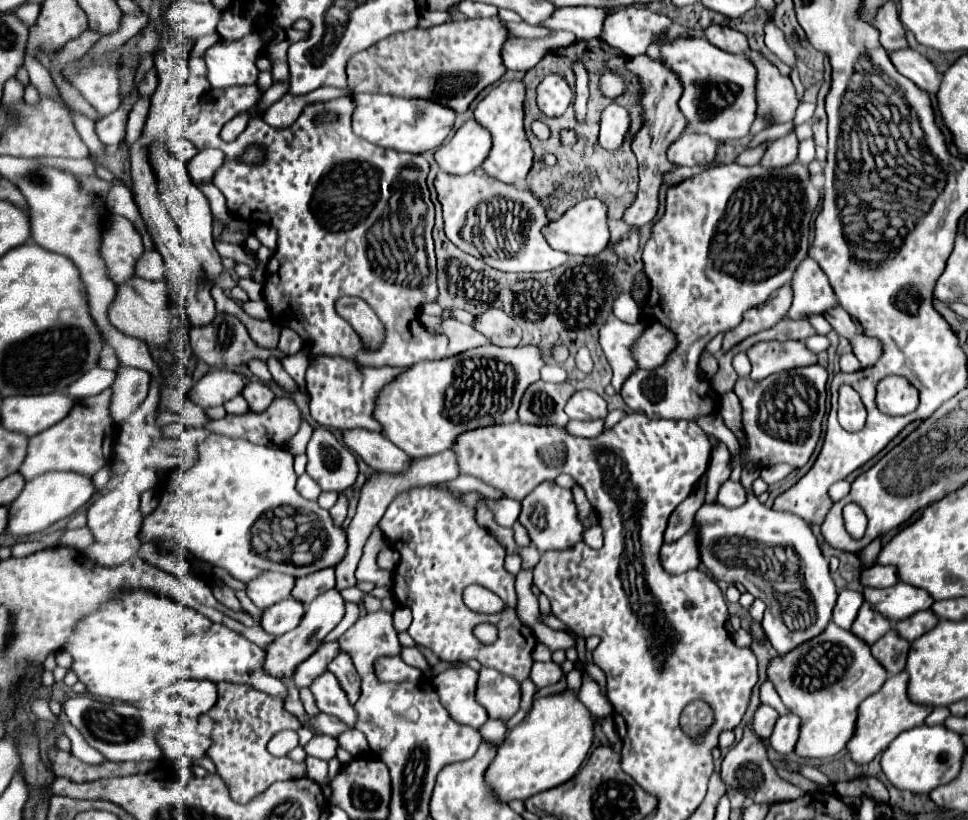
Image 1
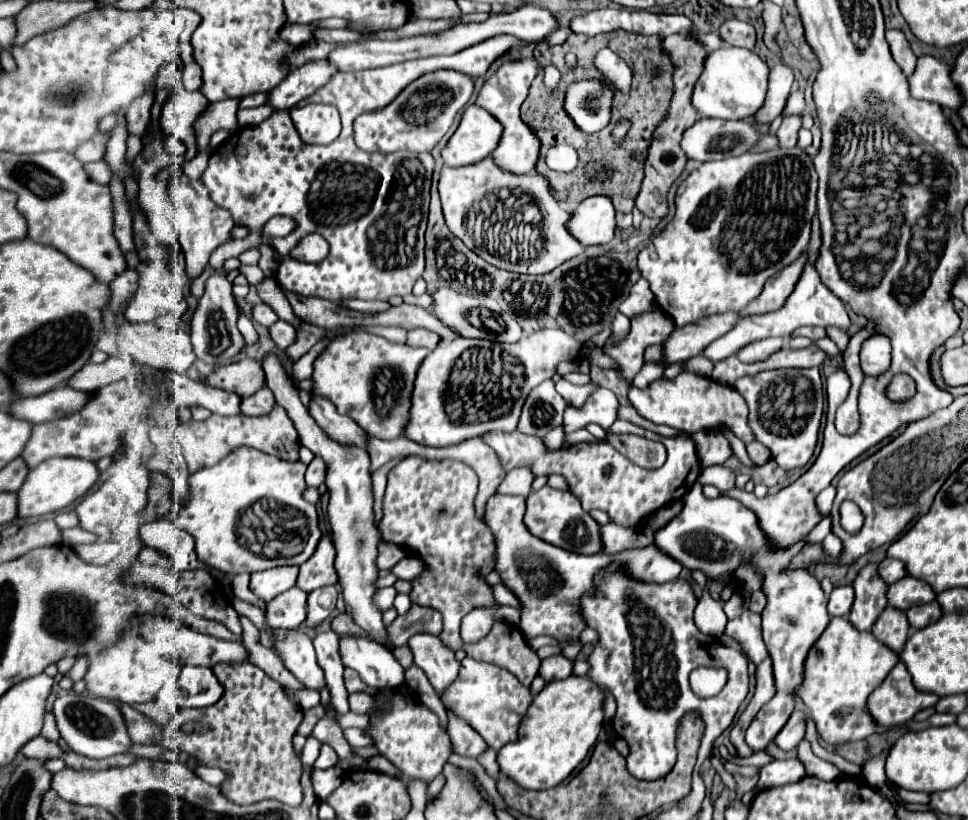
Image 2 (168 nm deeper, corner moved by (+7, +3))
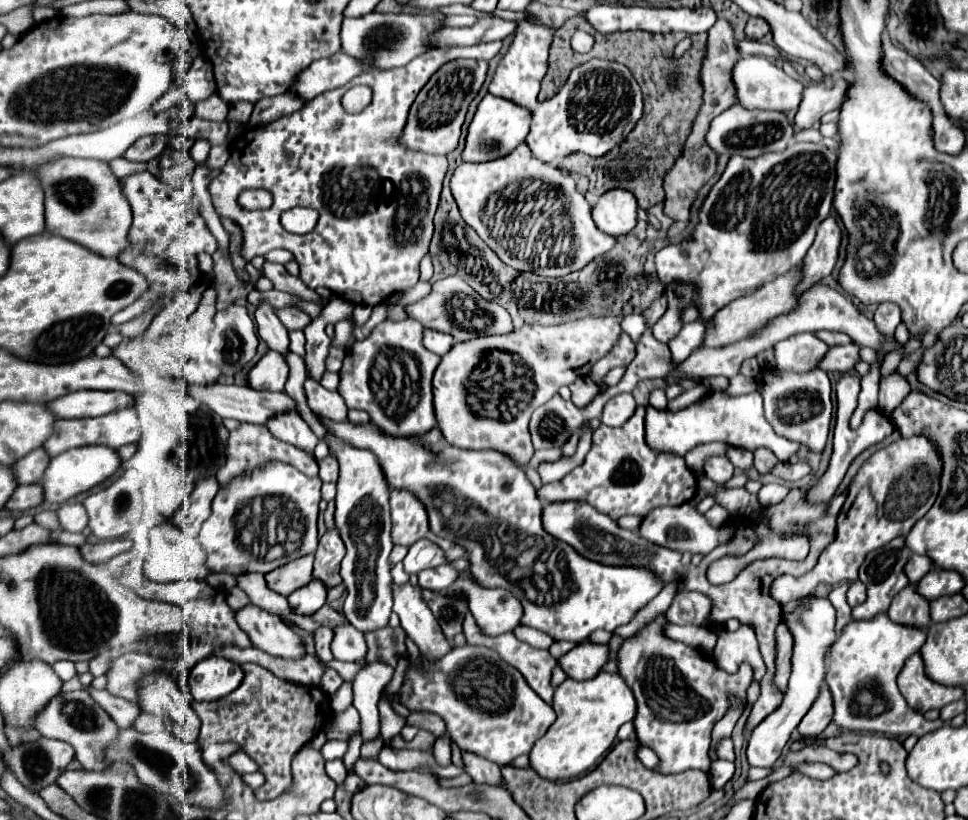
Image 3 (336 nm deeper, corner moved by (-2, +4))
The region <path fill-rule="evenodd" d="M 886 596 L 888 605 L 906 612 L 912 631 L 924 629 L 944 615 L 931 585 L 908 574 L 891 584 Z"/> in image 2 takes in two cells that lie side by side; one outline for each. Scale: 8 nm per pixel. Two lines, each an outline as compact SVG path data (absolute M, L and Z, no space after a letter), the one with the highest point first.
M908 574L886 590L888 605L906 612L910 608L936 600L937 594L929 583Z
M937 600L914 606L906 611L912 631L924 629L924 627L936 623L942 615L944 615L943 610L941 610L941 605Z

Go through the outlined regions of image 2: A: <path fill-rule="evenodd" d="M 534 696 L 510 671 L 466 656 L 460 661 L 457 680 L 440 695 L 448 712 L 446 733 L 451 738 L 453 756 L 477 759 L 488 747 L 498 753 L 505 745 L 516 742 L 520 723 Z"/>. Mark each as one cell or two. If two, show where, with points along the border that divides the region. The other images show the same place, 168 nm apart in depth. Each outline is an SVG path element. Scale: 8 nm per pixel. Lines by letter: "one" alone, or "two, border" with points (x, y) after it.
A: two, border (448, 712), (464, 720), (488, 746)

